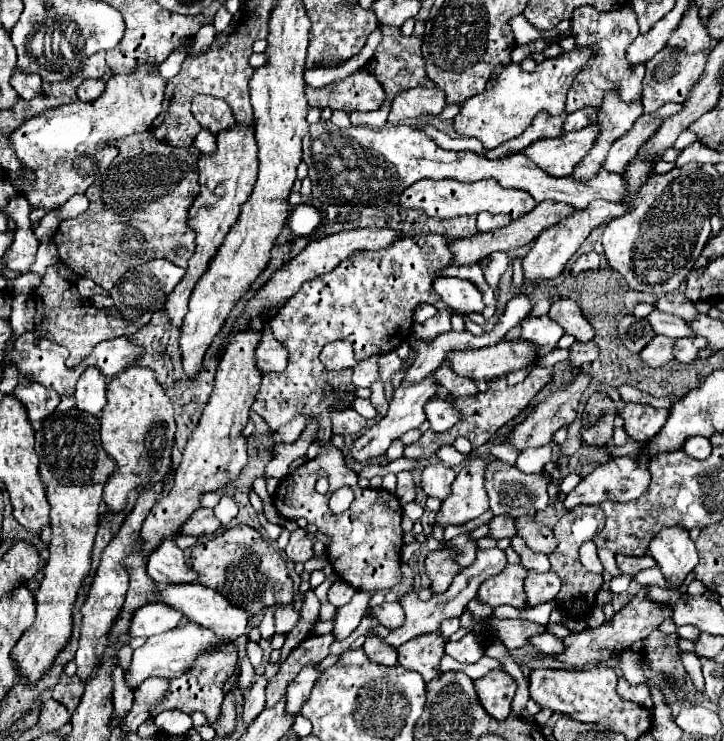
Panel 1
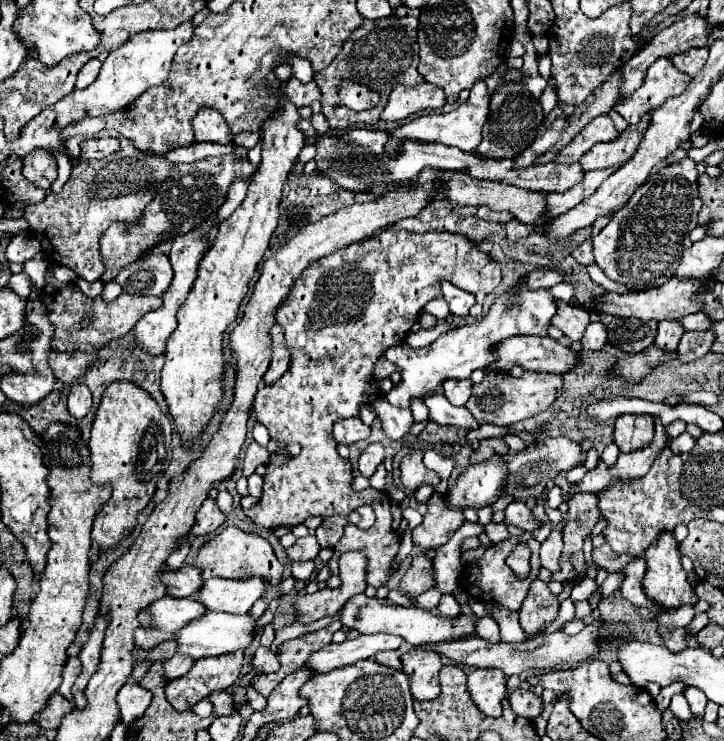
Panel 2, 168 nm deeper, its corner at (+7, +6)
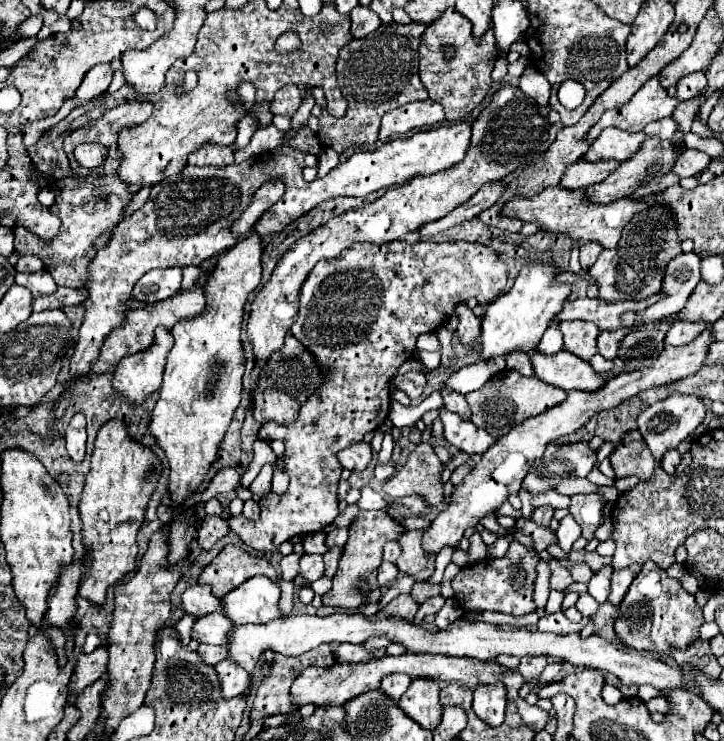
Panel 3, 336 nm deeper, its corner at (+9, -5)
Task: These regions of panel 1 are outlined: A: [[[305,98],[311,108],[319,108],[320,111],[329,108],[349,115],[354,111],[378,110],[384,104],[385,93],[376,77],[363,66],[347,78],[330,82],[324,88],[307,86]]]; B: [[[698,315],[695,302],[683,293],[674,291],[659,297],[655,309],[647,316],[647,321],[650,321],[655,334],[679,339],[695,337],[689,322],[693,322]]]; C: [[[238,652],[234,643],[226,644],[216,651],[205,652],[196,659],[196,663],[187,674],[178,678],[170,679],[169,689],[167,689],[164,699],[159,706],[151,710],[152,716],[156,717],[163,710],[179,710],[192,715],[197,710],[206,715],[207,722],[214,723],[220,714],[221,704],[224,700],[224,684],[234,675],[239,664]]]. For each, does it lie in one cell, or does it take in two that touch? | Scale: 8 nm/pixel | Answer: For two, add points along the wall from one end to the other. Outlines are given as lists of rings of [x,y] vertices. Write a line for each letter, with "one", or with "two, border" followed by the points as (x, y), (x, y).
A: one
B: two, border (655, 309), (672, 313), (684, 318), (688, 322)
C: one

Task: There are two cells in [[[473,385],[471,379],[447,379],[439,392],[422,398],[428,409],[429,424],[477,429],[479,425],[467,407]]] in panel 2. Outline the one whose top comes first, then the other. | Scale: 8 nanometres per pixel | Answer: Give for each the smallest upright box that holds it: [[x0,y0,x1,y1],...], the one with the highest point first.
[[440,379,473,407],[422,391,479,429]]

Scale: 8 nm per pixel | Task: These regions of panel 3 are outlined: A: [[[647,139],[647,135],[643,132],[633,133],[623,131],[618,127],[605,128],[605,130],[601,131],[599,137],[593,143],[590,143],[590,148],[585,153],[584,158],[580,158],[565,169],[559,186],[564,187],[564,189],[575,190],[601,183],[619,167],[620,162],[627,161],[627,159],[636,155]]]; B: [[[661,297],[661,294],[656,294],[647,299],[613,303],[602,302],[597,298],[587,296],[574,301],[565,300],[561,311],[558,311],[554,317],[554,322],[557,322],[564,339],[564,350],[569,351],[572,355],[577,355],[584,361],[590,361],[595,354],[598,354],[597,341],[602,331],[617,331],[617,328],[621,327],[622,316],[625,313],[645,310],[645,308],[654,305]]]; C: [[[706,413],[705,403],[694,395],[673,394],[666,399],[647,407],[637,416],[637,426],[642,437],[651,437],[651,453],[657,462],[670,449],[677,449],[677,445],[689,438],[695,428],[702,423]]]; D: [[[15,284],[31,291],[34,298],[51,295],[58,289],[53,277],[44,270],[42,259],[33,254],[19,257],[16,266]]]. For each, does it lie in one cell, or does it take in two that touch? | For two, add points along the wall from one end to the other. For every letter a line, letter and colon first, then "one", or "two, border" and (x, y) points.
A: two, border (583, 158), (594, 161), (612, 158), (619, 162)
B: two, border (558, 324), (564, 320), (590, 321), (601, 331)
C: one
D: two, border (43, 270), (29, 272), (16, 272)

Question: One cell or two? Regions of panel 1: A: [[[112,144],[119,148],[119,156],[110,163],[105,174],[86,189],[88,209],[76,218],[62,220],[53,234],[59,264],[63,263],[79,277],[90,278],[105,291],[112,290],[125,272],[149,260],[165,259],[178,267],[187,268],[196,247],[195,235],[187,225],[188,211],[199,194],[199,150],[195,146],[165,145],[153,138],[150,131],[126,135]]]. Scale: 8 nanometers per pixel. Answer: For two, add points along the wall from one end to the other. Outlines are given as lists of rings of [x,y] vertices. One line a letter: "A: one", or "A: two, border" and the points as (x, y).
A: one

